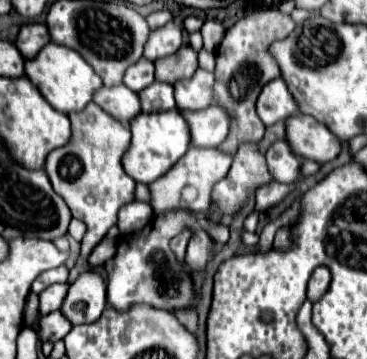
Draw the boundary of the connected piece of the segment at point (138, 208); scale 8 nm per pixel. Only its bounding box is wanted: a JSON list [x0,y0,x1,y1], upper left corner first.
[118,201,154,235]

